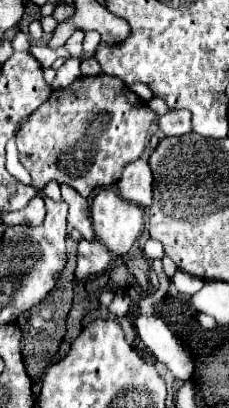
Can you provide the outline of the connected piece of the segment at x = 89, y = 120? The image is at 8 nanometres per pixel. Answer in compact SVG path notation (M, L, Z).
M100 73L100 75L96 75L96 77L80 77L80 79L76 79L70 87L52 91L52 95L48 97L48 101L42 103L42 105L28 117L28 121L18 129L18 133L16 133L16 145L18 145L18 151L20 151L20 161L22 161L22 165L24 165L24 167L28 169L28 173L32 175L32 187L34 187L34 189L42 191L50 181L56 181L58 185L68 185L68 187L76 189L82 197L88 197L96 187L110 187L110 185L114 185L114 183L122 177L122 169L124 169L130 161L138 159L138 157L146 151L150 127L152 127L154 121L156 121L156 113L148 107L148 103L146 103L144 99L140 99L136 93L132 93L118 77Z

